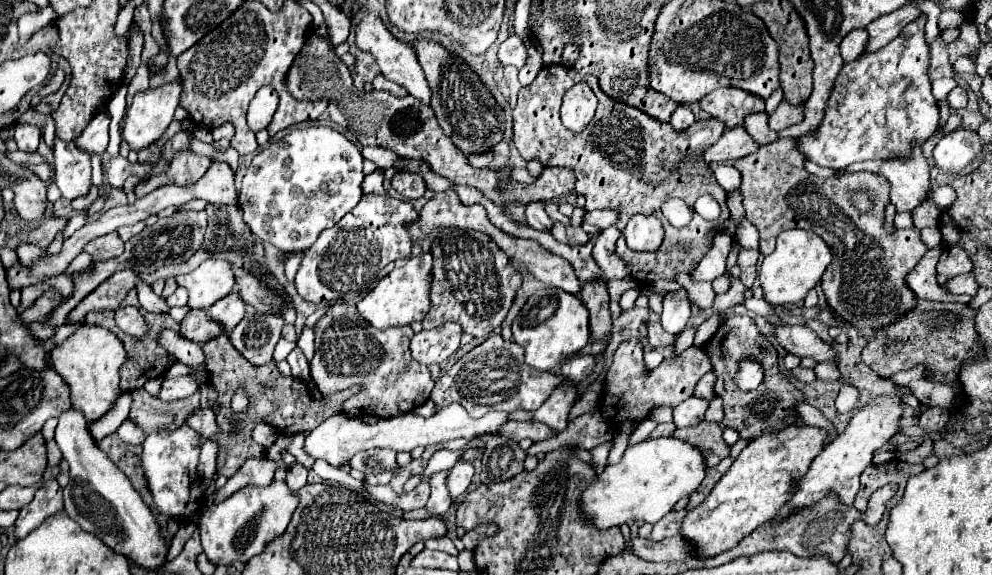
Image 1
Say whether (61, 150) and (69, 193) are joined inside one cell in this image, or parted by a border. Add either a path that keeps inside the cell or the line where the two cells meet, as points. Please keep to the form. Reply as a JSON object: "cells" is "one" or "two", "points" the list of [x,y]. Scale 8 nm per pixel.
{"cells":"one","points":[[65,181]]}

